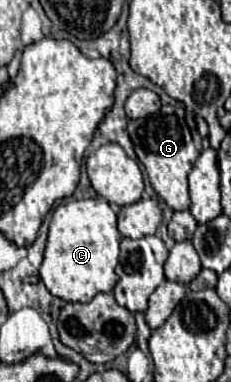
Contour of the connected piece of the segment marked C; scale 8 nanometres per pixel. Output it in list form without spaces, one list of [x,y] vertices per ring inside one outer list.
[[[85,198],[85,200],[69,200],[59,204],[51,216],[45,260],[39,270],[47,290],[65,302],[83,302],[83,304],[91,302],[101,292],[111,292],[119,280],[119,276],[115,274],[115,266],[119,262],[119,242],[121,234],[117,230],[117,216],[107,204],[107,200]]]

